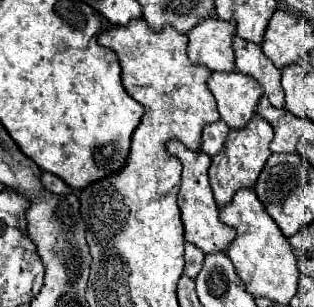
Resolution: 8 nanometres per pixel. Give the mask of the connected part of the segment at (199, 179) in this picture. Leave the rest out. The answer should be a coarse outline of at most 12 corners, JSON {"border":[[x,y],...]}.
{"border":[[167,143],[183,163],[179,209],[185,241],[225,253],[233,227],[219,221],[207,179],[211,159]]}

